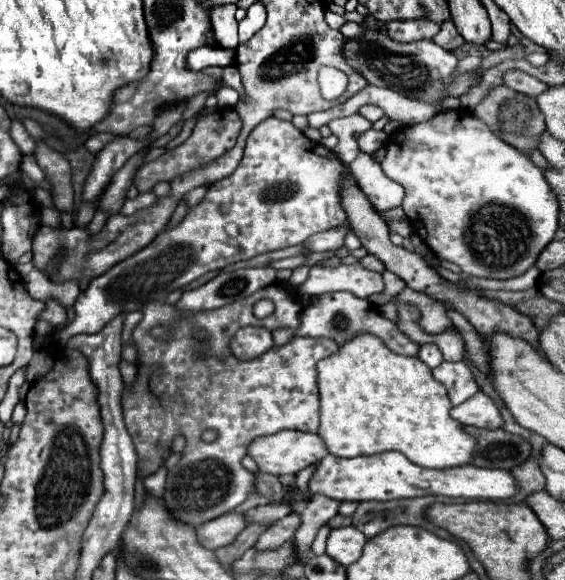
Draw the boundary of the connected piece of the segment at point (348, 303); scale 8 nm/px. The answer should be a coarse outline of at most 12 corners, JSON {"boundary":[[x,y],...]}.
{"boundary":[[349,292],[317,296],[297,330],[273,330],[275,346],[297,334],[343,344],[359,332],[379,336],[397,354],[419,346]]}

